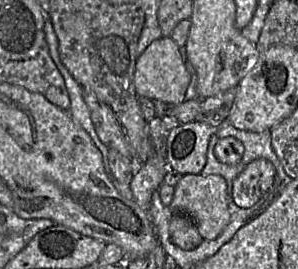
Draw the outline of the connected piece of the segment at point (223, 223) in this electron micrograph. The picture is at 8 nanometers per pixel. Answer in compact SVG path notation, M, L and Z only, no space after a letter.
M185 174L174 187L173 200L168 208L172 215L184 214L192 218L203 239L216 239L230 223L231 218L227 182L220 175Z

